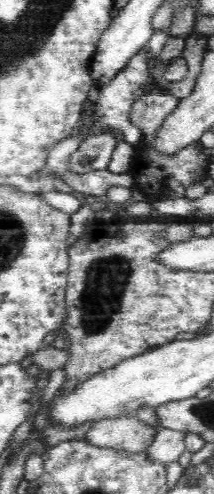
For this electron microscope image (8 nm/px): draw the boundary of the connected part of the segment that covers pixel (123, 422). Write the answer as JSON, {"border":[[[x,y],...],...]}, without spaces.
{"border":[[[137,416],[107,418],[93,424],[85,440],[99,448],[126,449],[127,452],[146,452],[158,435]]]}

